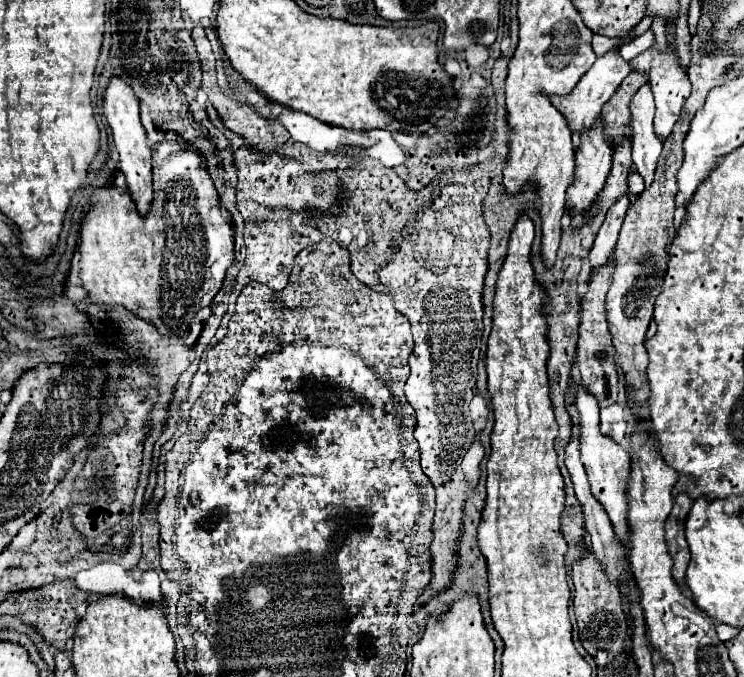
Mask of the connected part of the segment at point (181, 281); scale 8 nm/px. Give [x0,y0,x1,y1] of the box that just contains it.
[79,140,235,336]

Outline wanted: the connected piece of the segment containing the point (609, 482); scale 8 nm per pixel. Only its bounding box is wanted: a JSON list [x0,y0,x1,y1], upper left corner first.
[575,384,629,540]

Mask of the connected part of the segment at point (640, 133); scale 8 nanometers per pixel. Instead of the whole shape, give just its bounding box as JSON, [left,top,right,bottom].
[629,84,661,186]

